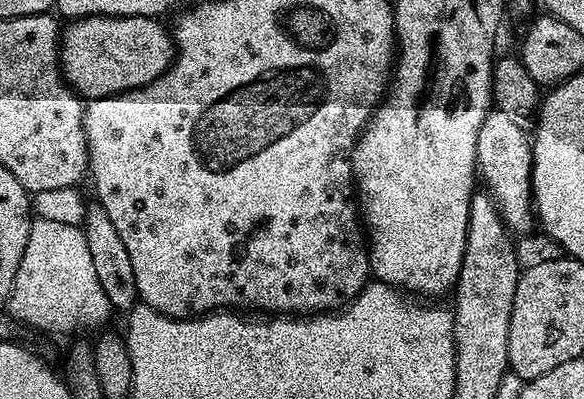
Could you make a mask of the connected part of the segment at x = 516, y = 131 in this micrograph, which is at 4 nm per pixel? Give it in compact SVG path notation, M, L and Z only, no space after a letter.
M490 110L481 123L475 142L478 174L487 181L486 190L495 199L508 231L523 235L537 223L535 205L531 198L531 145L524 124L512 121L506 113Z

